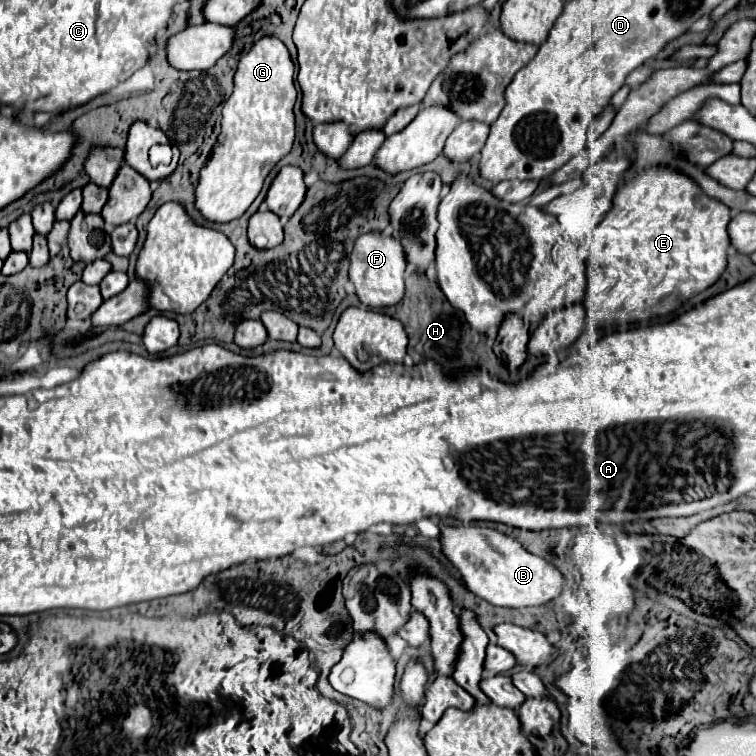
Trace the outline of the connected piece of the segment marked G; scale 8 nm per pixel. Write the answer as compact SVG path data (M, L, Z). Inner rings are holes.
M264 35L242 55L234 73L234 91L222 107L222 131L204 169L200 169L194 191L194 207L212 223L238 219L262 189L272 167L290 153L294 143L294 63L286 45Z

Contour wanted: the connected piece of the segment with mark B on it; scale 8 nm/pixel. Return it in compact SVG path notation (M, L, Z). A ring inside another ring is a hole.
M434 519L440 527L440 551L458 569L464 583L472 593L484 601L500 607L528 607L544 605L558 597L564 589L562 573L542 557L528 553L516 539L496 531L474 525L446 527Z

